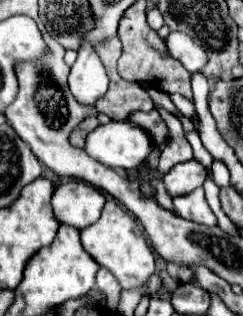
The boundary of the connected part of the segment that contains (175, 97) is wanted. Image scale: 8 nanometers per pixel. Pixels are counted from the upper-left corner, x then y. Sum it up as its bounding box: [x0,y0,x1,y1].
[170,94,200,132]

